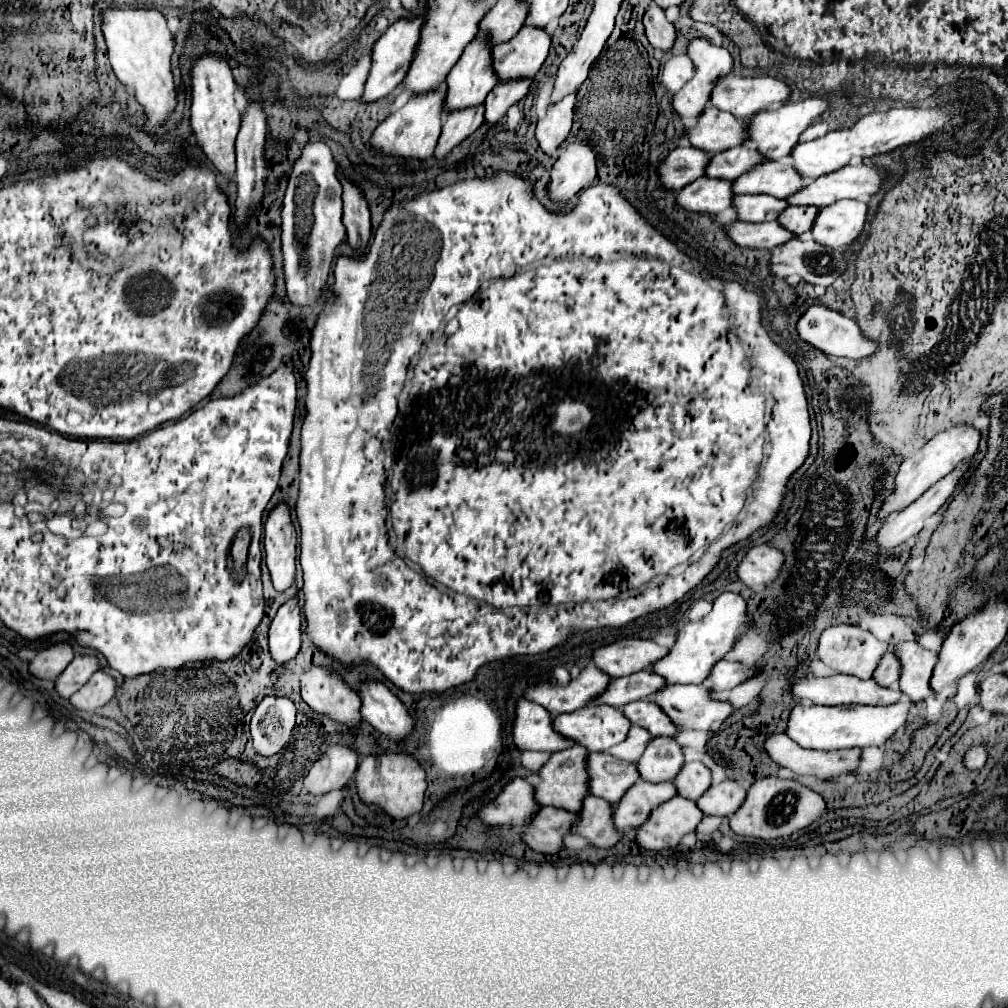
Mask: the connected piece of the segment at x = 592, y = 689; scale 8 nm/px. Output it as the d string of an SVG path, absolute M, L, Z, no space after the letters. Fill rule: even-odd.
M588 664L576 678L570 680L568 686L542 682L528 688L526 698L538 702L552 714L564 714L594 702L600 694L604 694L604 688L608 688L610 682L612 676L602 674L596 664Z

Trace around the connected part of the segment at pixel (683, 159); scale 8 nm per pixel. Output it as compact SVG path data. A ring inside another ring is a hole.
M694 146L676 148L660 164L662 184L670 190L680 190L682 186L688 186L696 178L704 176L704 170L710 158L712 156L706 150L700 150Z

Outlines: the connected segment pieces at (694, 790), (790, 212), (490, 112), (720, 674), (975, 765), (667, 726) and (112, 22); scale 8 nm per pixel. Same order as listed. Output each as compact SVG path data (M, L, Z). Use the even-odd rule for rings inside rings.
M686 762L672 782L676 784L680 796L696 800L710 788L712 772L702 762Z
M790 206L780 214L778 220L790 232L794 232L796 236L802 236L804 232L812 230L818 212L820 212L820 208L816 208L816 206Z
M518 78L512 82L498 82L484 102L486 122L496 124L514 102L522 100L528 94L530 82L532 82L530 78Z
M720 660L710 676L708 676L708 686L716 692L722 692L722 690L732 690L740 684L744 684L746 680L754 678L758 672L762 672L760 666L744 666L742 662L730 662L730 660Z
M974 746L974 748L966 754L966 766L968 766L970 770L978 770L978 768L982 768L982 766L986 764L986 756L988 756L986 746Z
M652 700L630 702L630 704L624 706L624 714L626 714L626 718L632 724L638 722L638 726L646 728L652 736L670 736L670 738L676 738L680 734L680 730L676 728L676 724Z
M106 8L102 10L102 34L118 80L134 92L152 124L166 120L176 108L176 90L170 68L174 40L164 16L152 8Z

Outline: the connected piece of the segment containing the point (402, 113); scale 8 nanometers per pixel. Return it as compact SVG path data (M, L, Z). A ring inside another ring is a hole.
M442 84L436 90L430 90L424 94L414 94L400 110L390 114L374 130L372 144L390 156L404 156L404 158L418 158L418 160L430 158L434 154L434 148L440 138L440 130L442 130L442 112L446 110L446 106L444 106L446 90L448 90L446 84Z

